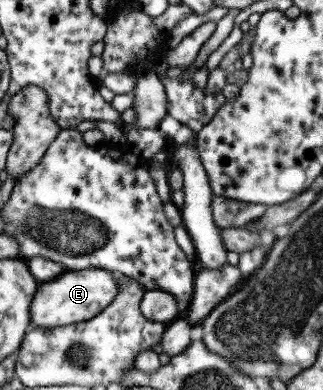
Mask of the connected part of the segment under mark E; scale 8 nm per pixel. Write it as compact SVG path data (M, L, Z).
M100 268L64 271L64 275L50 283L38 283L29 308L31 327L53 328L85 322L111 305L116 295L116 285L118 280L114 274Z

